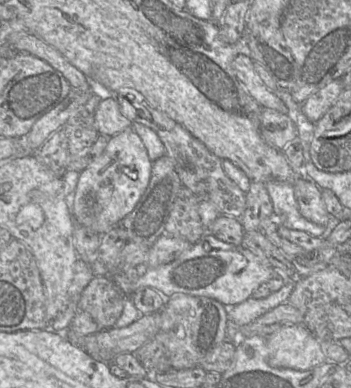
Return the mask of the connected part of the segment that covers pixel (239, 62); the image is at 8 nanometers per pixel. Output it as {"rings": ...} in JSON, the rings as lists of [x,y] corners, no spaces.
{"rings":[[[239,54],[232,62],[232,67],[239,81],[248,93],[263,107],[274,109],[282,114],[289,110],[284,102],[262,82],[254,70],[254,61],[245,54]]]}

